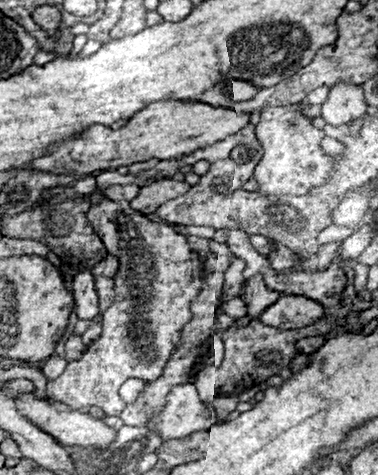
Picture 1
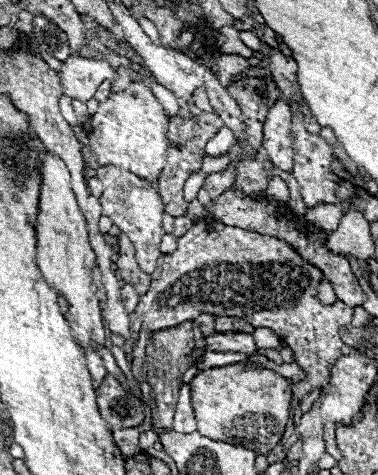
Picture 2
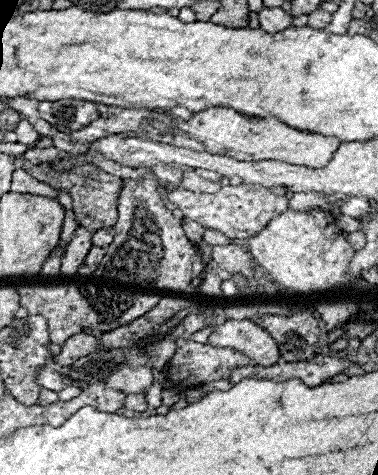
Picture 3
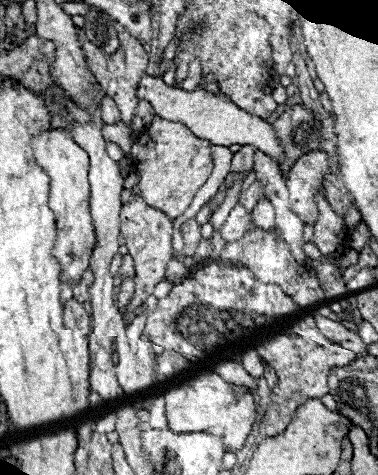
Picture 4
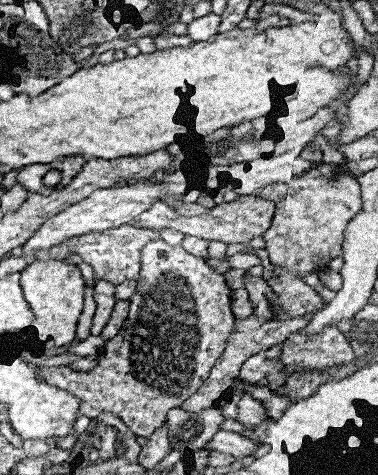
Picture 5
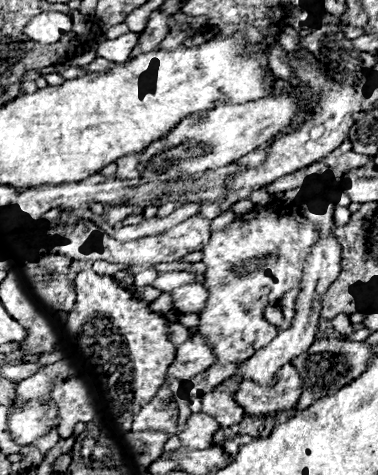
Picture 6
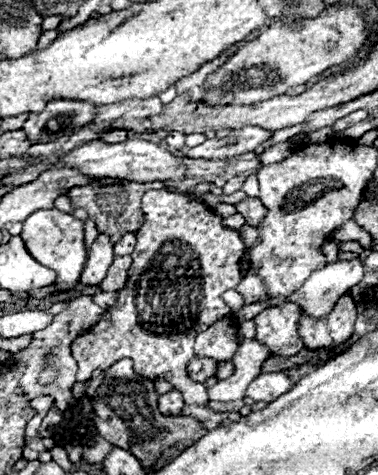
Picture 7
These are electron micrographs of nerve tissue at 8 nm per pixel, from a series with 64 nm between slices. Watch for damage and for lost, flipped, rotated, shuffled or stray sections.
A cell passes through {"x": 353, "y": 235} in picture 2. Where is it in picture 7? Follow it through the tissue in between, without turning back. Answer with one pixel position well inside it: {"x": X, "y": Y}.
{"x": 266, "y": 387}

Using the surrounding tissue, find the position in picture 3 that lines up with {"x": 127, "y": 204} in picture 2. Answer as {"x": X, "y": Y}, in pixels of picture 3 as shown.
{"x": 245, "y": 207}

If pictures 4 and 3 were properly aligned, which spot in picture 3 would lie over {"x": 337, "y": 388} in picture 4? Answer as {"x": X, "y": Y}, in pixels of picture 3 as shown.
{"x": 28, "y": 323}

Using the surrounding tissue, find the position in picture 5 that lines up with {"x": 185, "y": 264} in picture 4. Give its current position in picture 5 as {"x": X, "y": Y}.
{"x": 221, "y": 260}

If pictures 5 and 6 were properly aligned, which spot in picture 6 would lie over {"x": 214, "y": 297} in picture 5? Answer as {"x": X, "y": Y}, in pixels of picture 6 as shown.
{"x": 140, "y": 325}

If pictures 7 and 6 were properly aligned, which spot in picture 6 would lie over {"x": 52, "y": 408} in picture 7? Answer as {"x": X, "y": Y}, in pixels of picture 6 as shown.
{"x": 35, "y": 460}

